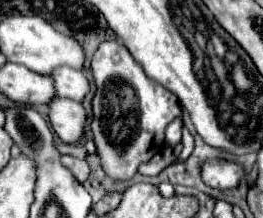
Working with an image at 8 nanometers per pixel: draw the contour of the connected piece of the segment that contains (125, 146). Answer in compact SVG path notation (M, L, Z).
M107 40L99 46L91 62L95 78L95 96L91 100L93 140L101 168L115 182L127 182L137 174L143 162L149 162L165 142L165 128L181 116L175 94L151 82L131 52L119 40Z

